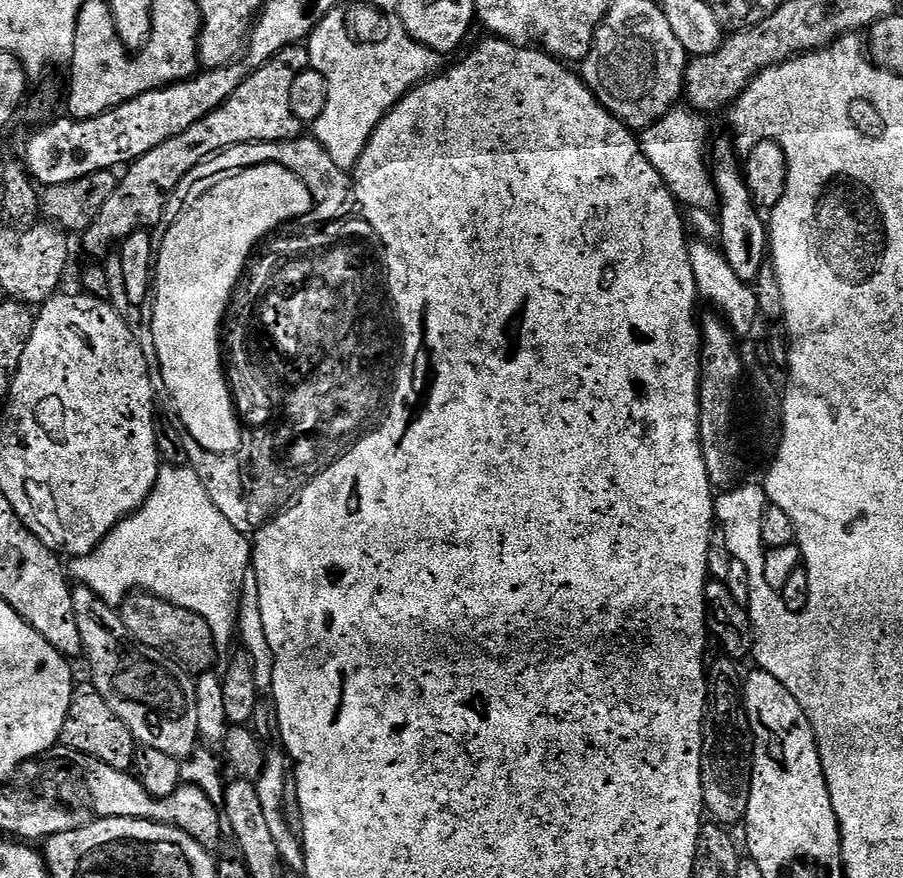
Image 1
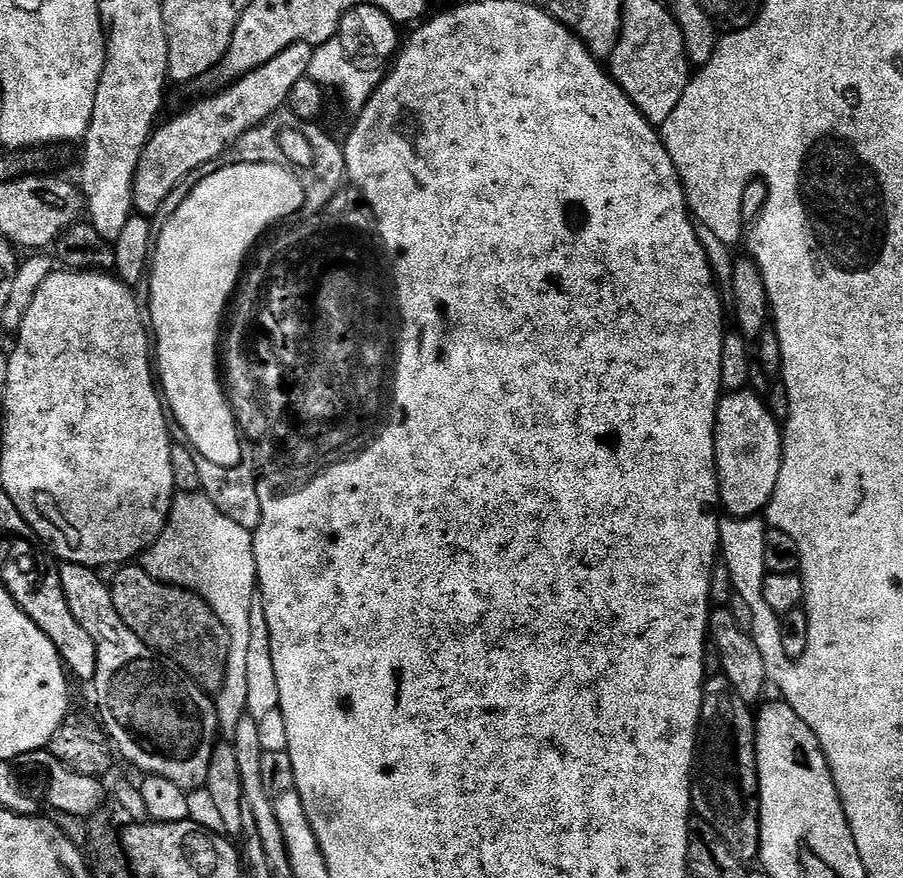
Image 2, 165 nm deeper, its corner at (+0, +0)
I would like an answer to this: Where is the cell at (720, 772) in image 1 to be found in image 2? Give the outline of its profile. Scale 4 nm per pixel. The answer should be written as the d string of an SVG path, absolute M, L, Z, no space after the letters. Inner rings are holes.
M717 674L716 677L709 679L704 686L704 711L703 715L706 719L701 723L698 733L698 744L703 751L698 756L698 771L694 776L694 787L692 789L692 798L694 801L695 811L698 813L699 819L708 820L720 832L720 837L726 841L728 847L740 857L741 861L749 862L755 861L760 855L760 775L758 774L758 766L756 765L756 722L754 719L754 712L751 712L749 701L737 696L732 689L732 683L729 682L727 676Z

